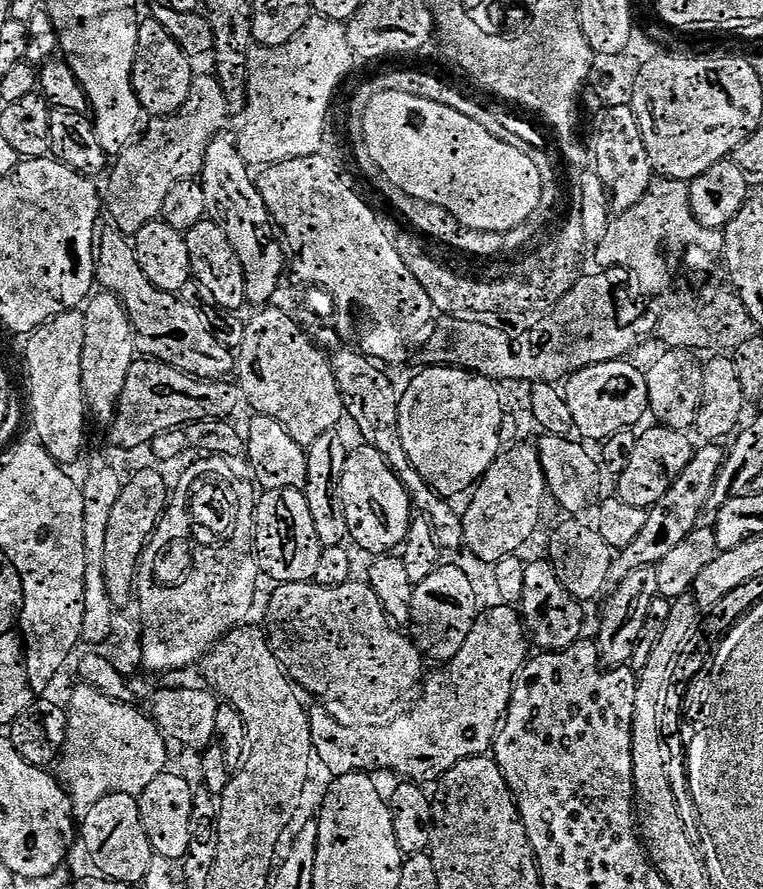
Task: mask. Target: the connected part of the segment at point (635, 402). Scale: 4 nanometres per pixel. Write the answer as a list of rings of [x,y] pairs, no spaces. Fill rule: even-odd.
[[[618,359],[602,362],[601,364],[588,365],[585,368],[572,372],[567,377],[568,385],[564,388],[564,400],[568,403],[568,412],[572,418],[572,424],[577,428],[581,439],[607,441],[611,436],[632,430],[632,427],[643,418],[648,407],[648,378],[643,371],[640,372],[632,364],[627,364],[627,359]]]

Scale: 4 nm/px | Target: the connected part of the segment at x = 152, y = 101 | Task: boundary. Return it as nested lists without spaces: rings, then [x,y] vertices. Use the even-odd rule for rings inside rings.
[[[141,19],[136,57],[132,63],[132,88],[136,91],[141,109],[147,115],[149,112],[149,117],[173,116],[180,111],[190,94],[194,75],[192,64],[193,61],[182,50],[182,46],[170,38],[159,19]]]

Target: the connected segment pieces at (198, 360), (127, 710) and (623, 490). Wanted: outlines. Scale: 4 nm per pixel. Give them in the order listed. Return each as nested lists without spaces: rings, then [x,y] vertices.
[[[115,230],[99,237],[96,279],[101,289],[112,292],[123,302],[132,329],[136,331],[136,347],[145,357],[175,364],[197,378],[217,378],[226,375],[231,368],[233,371],[233,353],[231,356],[227,346],[220,344],[203,314],[194,305],[180,300],[184,298],[179,295],[158,290],[150,278],[142,274],[142,266],[138,266],[136,250],[129,237]]]
[[[80,686],[72,696],[72,708],[68,712],[68,739],[62,752],[84,775],[84,792],[91,798],[107,796],[110,790],[143,789],[169,767],[169,741],[161,725],[151,715],[143,716],[132,707],[136,706],[110,700],[98,689],[87,686]]]
[[[651,427],[636,436],[634,450],[627,456],[626,463],[623,465],[625,468],[620,476],[620,492],[618,492],[619,499],[630,506],[647,509],[651,509],[652,505],[664,497],[666,490],[670,490],[672,483],[680,477],[682,470],[686,470],[686,466],[691,462],[694,451],[693,437],[685,434],[681,429]]]

